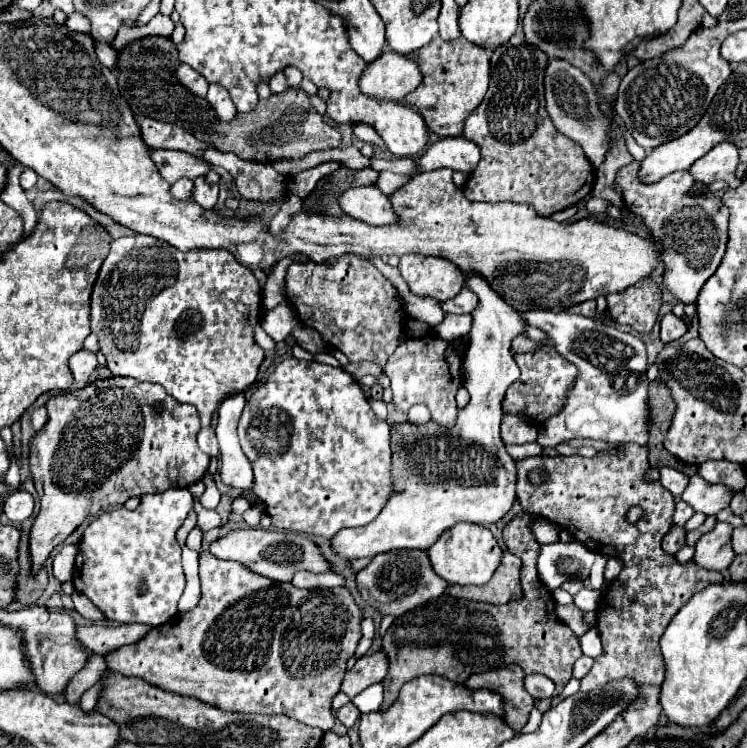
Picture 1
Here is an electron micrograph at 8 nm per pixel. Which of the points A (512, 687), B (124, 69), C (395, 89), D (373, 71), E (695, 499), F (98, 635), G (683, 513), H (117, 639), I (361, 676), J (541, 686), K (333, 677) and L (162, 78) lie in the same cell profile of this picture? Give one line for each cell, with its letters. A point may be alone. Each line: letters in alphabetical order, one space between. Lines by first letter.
A
B L
C D
E
F H
G
I
J
K

